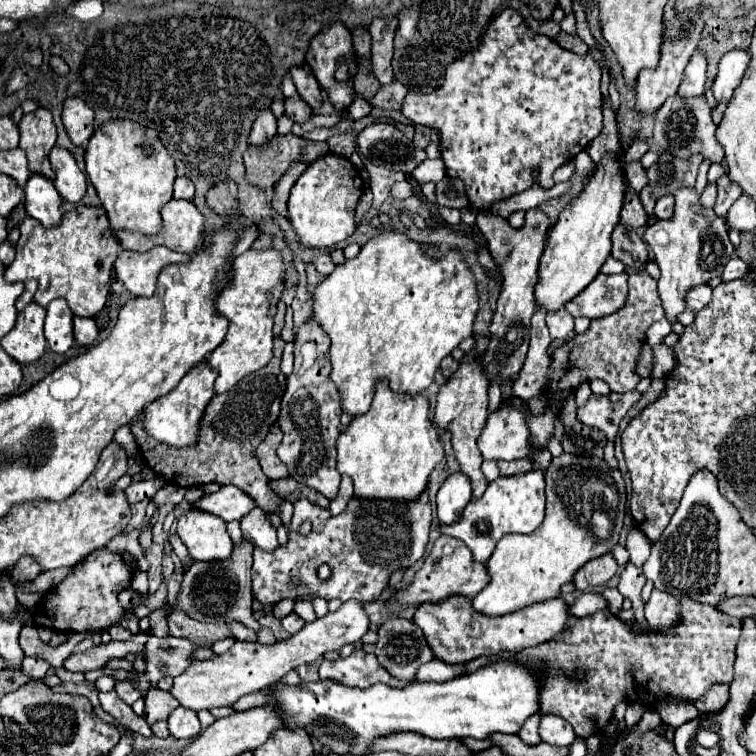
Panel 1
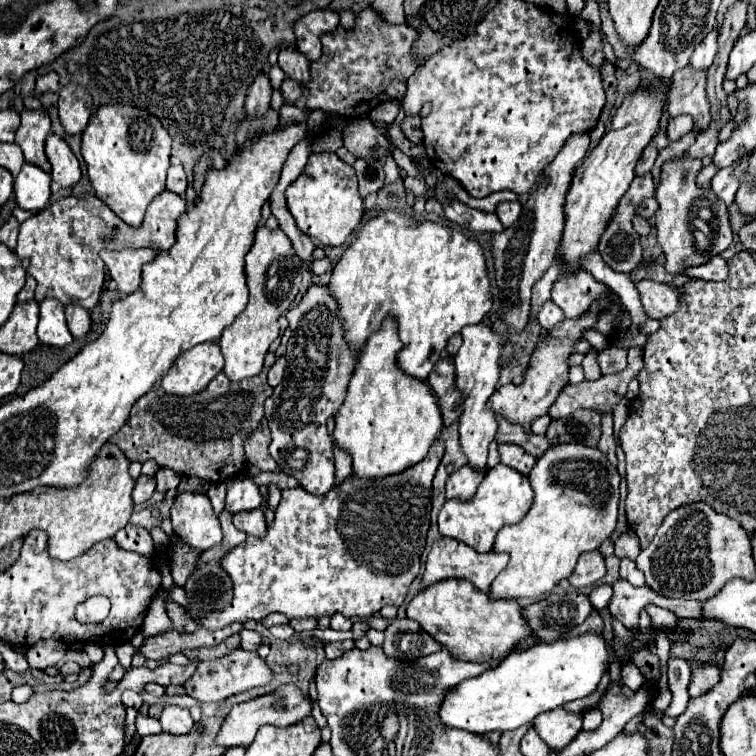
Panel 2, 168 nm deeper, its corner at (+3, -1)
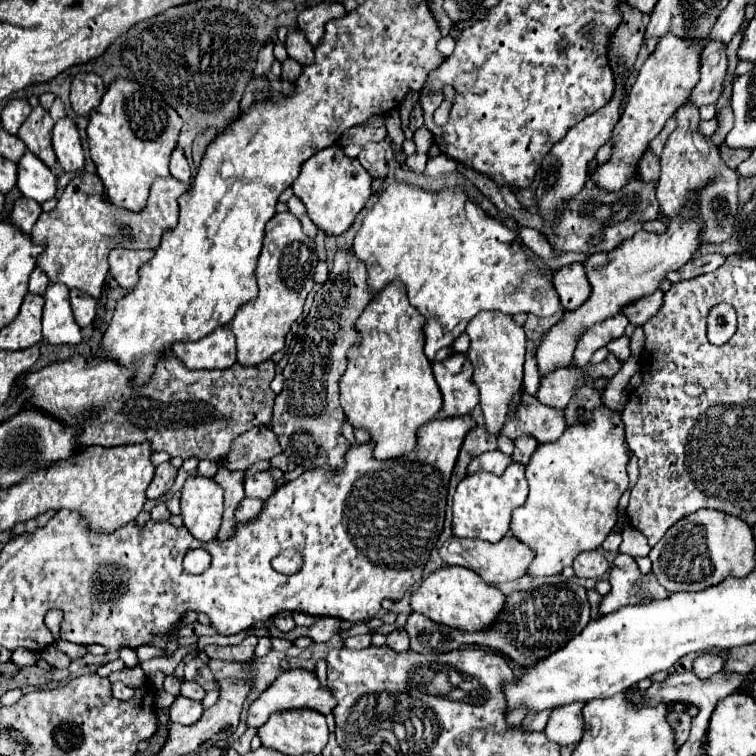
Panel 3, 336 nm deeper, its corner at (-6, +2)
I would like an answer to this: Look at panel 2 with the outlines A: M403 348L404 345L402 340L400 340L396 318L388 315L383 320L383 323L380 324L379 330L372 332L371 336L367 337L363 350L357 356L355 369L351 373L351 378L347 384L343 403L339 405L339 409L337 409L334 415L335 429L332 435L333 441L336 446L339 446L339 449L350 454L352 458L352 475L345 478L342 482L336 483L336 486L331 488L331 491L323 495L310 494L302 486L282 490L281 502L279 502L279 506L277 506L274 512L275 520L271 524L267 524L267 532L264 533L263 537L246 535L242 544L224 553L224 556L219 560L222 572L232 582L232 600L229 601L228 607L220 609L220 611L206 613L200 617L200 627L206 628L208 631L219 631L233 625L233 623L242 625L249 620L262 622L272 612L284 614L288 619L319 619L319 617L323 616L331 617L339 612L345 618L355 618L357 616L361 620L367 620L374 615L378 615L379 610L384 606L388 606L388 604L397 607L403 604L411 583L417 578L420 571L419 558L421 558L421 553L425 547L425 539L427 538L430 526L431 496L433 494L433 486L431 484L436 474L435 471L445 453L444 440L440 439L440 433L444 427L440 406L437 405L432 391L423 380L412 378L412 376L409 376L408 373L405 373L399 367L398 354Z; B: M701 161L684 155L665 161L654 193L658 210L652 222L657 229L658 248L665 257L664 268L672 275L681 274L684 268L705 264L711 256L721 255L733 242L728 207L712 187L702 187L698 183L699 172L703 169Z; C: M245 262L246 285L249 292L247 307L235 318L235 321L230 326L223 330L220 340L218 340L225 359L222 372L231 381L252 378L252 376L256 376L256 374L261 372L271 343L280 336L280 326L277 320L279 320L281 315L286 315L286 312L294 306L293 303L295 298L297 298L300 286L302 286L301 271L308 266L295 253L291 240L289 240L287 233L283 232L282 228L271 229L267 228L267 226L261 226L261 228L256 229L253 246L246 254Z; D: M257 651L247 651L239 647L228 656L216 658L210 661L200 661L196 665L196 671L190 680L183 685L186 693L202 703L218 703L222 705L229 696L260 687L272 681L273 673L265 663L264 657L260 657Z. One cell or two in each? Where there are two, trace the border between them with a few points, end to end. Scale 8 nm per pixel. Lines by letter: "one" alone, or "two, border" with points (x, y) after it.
A: two, border (439, 437), (430, 444), (426, 454), (421, 459), (401, 471), (373, 478), (352, 475)
B: one
C: one
D: one

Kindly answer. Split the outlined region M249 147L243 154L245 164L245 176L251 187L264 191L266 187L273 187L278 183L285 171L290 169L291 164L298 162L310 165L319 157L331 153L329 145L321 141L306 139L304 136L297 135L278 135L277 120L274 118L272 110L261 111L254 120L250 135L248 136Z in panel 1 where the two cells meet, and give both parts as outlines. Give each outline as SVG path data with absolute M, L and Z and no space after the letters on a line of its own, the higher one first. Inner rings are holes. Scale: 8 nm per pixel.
M272 110L261 111L261 114L254 120L248 136L248 144L254 147L264 147L275 135L277 135L277 120Z
M275 135L268 145L264 147L249 146L243 154L245 164L245 176L248 178L248 183L251 187L255 187L264 191L266 187L273 187L278 183L285 171L290 169L291 164L298 162L310 165L319 157L331 153L329 145L321 141L313 141L306 139L304 136L297 135Z

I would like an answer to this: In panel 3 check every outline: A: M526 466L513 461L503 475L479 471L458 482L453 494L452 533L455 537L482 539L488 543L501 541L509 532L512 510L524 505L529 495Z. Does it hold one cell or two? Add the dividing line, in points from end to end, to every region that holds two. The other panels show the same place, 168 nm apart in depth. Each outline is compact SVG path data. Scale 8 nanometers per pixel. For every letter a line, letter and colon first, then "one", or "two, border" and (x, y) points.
A: one

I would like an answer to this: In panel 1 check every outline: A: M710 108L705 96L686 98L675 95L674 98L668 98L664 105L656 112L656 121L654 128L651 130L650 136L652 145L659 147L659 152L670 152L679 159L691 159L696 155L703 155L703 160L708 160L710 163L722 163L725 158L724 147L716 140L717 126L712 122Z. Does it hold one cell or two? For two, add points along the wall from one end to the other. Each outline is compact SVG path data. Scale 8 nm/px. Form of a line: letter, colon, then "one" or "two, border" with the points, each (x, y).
A: one

